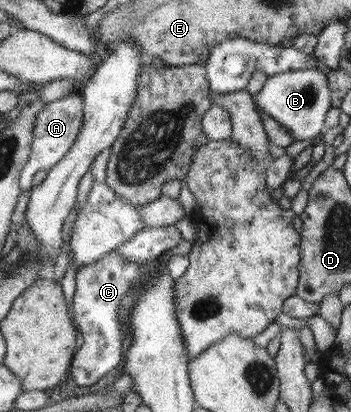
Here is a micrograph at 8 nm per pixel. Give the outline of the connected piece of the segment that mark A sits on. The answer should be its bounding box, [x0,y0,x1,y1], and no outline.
[20,91,83,191]

